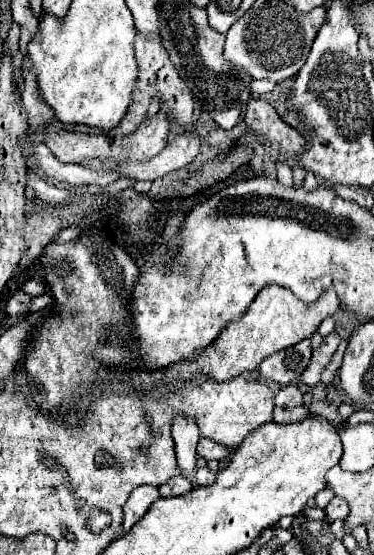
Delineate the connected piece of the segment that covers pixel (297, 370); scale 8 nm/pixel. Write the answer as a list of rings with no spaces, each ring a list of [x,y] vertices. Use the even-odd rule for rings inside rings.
[[[307,338],[291,348],[285,348],[265,358],[259,366],[259,372],[263,378],[269,378],[279,384],[297,384],[311,360],[311,350],[311,340]]]

